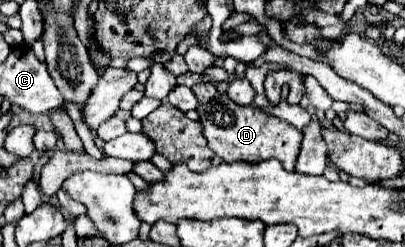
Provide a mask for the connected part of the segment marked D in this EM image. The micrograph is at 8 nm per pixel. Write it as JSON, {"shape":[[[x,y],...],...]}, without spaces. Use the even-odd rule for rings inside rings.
{"shape":[[[202,83],[202,85],[194,85],[192,87],[196,99],[198,99],[198,115],[200,115],[200,123],[202,123],[202,133],[204,137],[208,139],[208,147],[226,163],[234,163],[234,161],[248,161],[248,163],[258,163],[262,159],[278,159],[282,163],[282,167],[286,171],[294,171],[294,165],[296,165],[296,157],[298,157],[298,151],[300,151],[300,143],[302,143],[302,133],[254,107],[254,105],[248,105],[248,107],[242,107],[242,105],[236,105],[234,101],[228,99],[226,93],[218,93],[216,85],[210,85],[210,83]]]}

